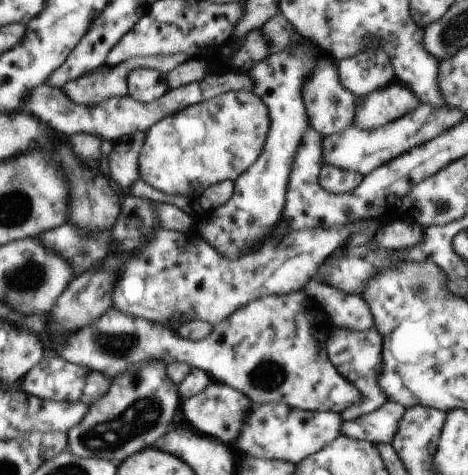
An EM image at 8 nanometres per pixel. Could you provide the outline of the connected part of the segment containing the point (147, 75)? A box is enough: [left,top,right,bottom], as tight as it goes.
[127,68,170,102]

